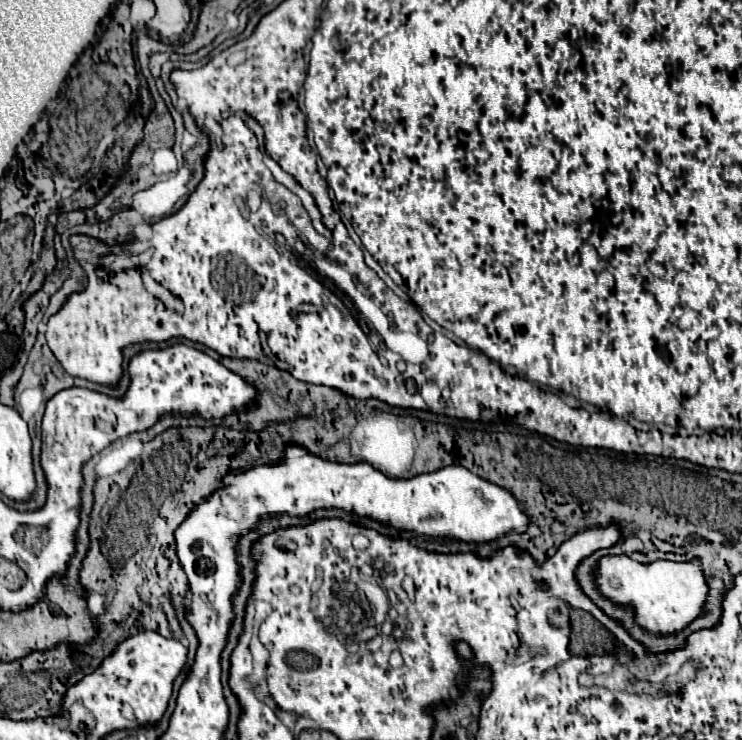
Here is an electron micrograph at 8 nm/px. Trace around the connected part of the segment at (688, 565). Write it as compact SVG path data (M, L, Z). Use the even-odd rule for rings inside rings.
M596 552L598 566L594 570L598 592L610 602L632 608L634 620L642 630L652 634L676 634L684 630L702 614L702 606L708 596L708 582L704 578L704 566L700 558L690 558L684 562L672 560L654 560L654 562L636 562L626 554Z

